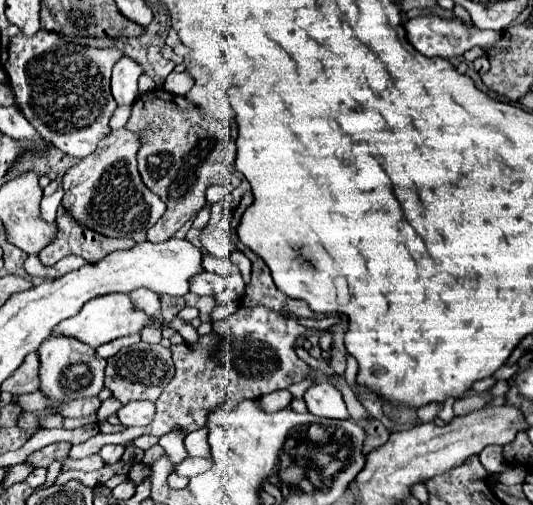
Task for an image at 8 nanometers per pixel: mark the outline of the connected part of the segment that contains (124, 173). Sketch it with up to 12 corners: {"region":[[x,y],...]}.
{"region":[[112,130],[62,176],[62,206],[104,236],[144,242],[166,212]]}

